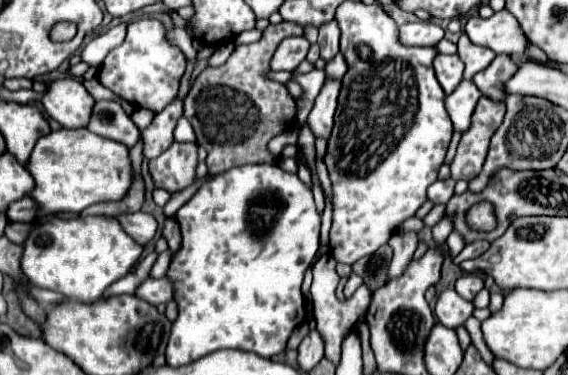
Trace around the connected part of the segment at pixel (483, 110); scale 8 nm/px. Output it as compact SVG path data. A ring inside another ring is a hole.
M487 97L479 99L471 119L471 127L461 135L457 155L451 163L451 179L469 181L481 171L489 149L489 139L501 125L503 115L505 103L495 103Z

